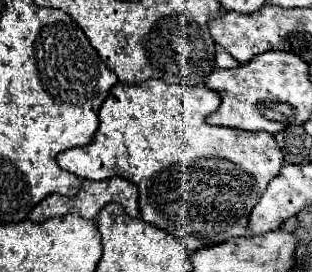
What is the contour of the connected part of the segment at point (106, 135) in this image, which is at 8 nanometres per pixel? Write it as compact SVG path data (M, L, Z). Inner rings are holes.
M151 79L151 81L145 81L141 85L121 85L117 83L113 89L111 89L111 95L109 99L101 105L99 109L99 129L93 137L93 143L87 145L87 147L75 147L75 149L67 149L63 153L57 155L57 163L77 175L79 179L89 179L89 181L103 181L103 179L109 179L109 177L123 177L131 183L137 185L139 189L139 207L141 207L141 219L147 221L149 225L155 225L157 229L163 229L165 233L171 233L175 237L181 237L181 239L187 239L187 237L195 237L199 239L203 245L197 245L199 249L203 247L211 247L211 245L217 245L217 243L223 243L231 237L243 237L247 235L247 225L249 225L249 215L251 215L251 209L257 205L257 201L261 199L267 183L271 179L275 179L283 167L283 153L279 153L279 147L273 139L271 133L251 133L251 131L239 131L239 129L225 129L225 127L211 127L205 123L205 117L209 113L213 113L215 109L219 107L219 95L211 93L209 89L205 87L183 87L183 85L167 85L159 79Z

